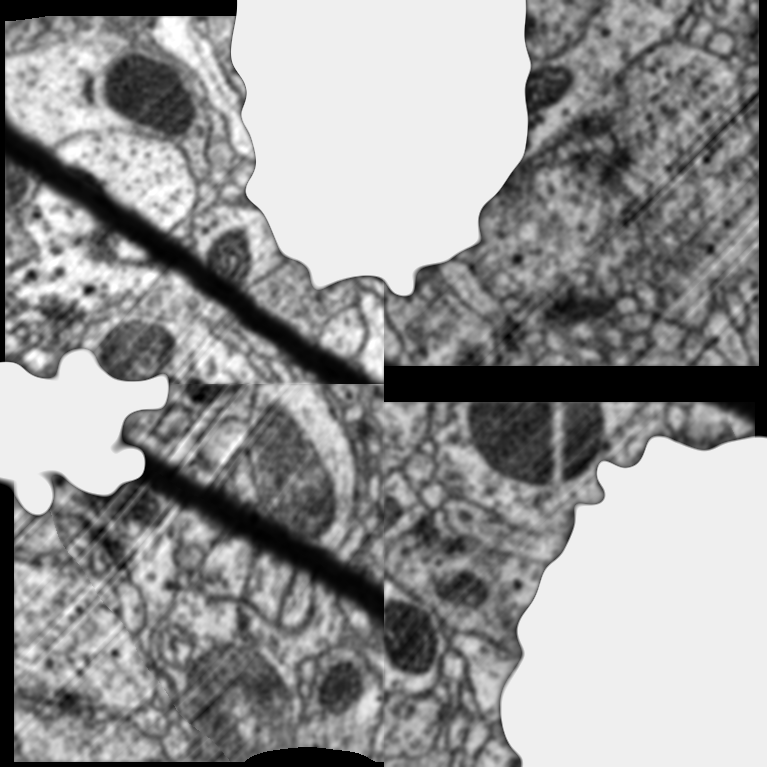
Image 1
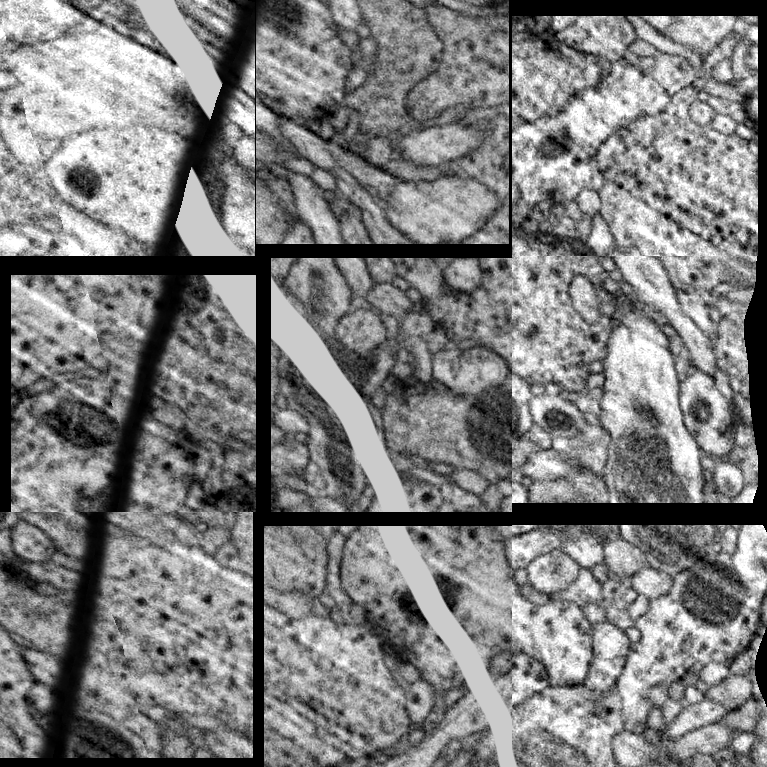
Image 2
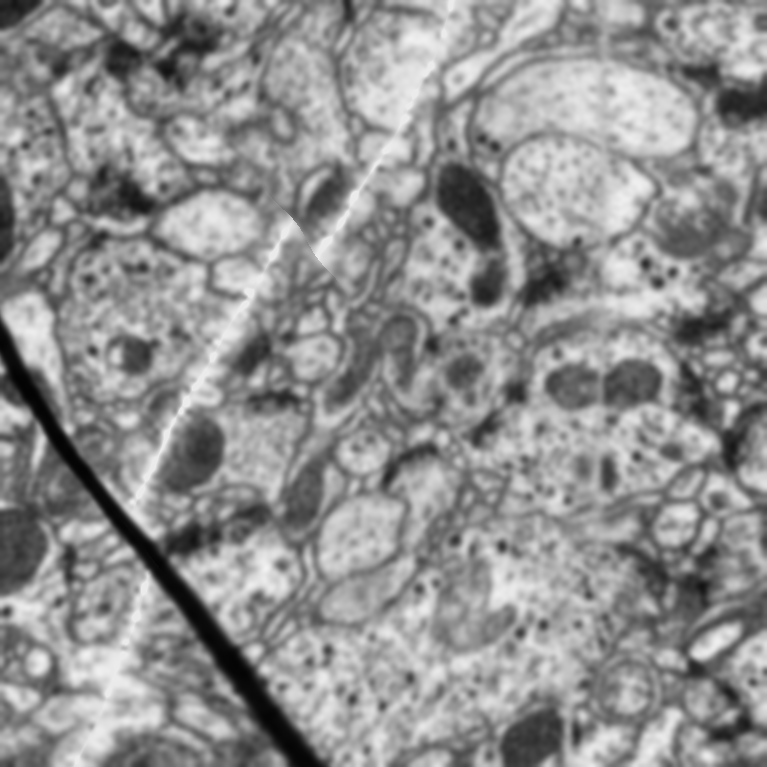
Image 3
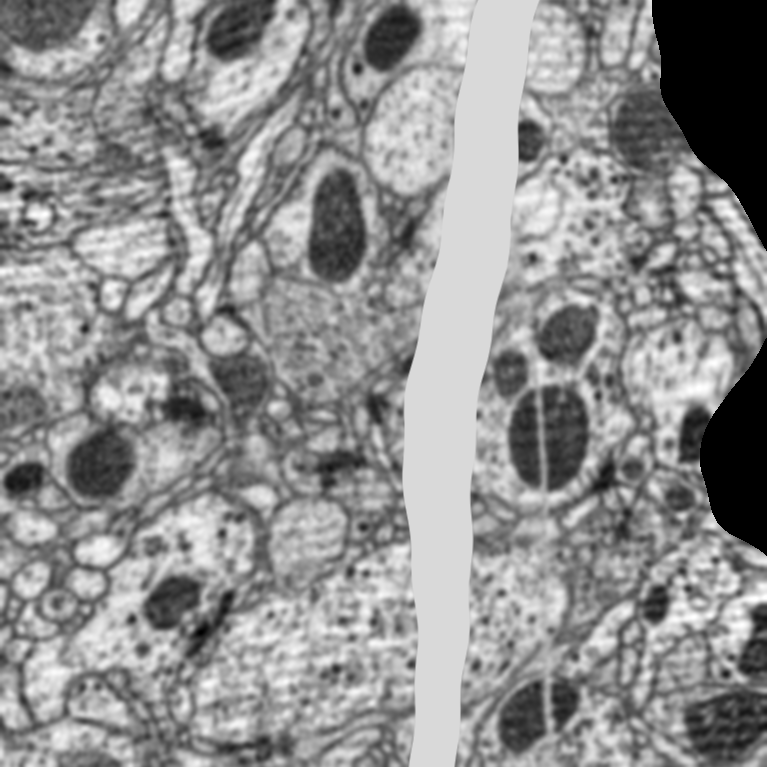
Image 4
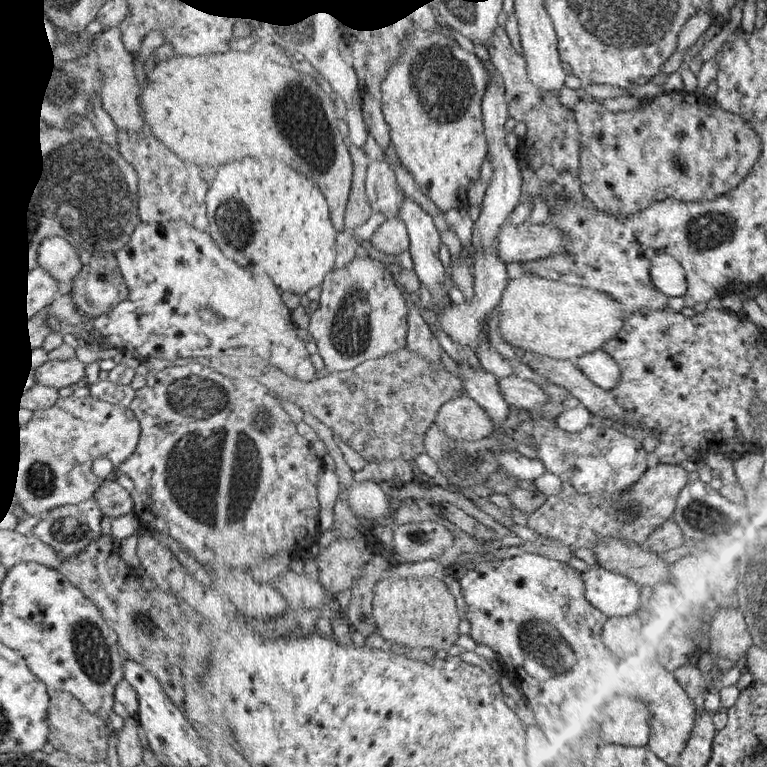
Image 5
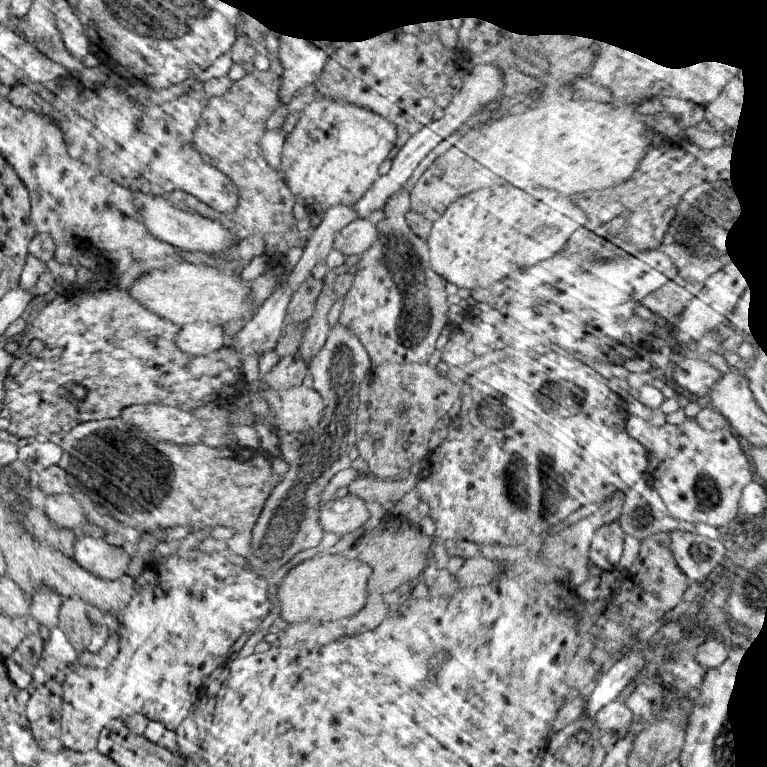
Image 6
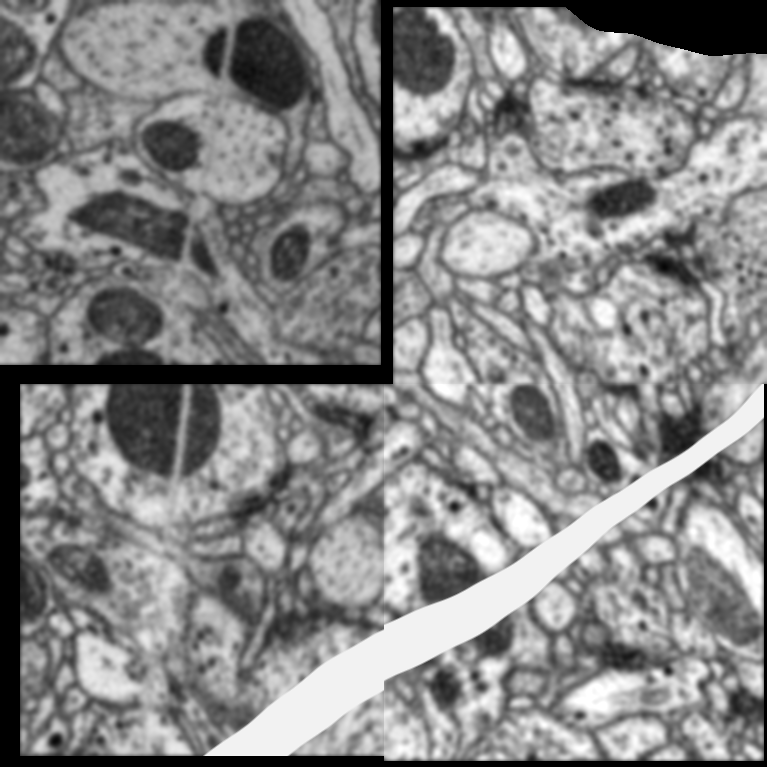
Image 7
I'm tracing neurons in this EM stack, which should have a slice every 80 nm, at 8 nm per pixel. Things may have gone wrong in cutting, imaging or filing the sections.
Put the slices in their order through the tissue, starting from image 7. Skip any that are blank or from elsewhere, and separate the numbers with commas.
7, 1, 5, 4, 2, 6, 3

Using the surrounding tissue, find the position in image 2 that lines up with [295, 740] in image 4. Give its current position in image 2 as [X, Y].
[302, 765]

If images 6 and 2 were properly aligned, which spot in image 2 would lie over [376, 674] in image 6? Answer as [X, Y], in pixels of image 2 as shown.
[217, 613]

